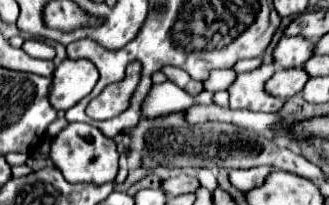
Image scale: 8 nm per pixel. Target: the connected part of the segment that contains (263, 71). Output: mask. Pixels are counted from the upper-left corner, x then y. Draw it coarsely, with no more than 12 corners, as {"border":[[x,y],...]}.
{"border":[[273,64],[239,74],[231,108],[277,112],[283,98],[265,92]]}

